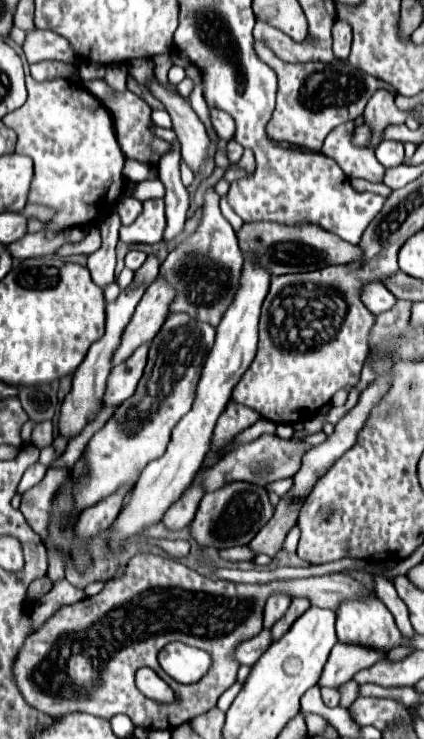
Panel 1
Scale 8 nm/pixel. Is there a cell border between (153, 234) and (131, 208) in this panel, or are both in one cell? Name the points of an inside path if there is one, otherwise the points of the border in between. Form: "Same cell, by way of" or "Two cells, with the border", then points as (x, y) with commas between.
Two cells, with the border (123, 224), (132, 224), (134, 223), (134, 221), (136, 221), (136, 219), (143, 213), (143, 202)

